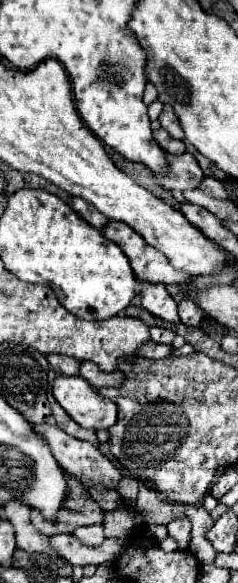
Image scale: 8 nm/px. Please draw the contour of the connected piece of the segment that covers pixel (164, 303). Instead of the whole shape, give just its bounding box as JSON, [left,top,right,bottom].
[141,283,179,323]

